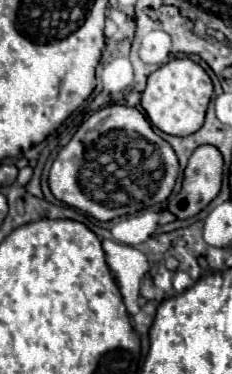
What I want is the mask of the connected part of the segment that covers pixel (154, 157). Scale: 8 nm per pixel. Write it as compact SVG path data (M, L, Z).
M109 104L93 112L69 144L61 148L49 172L49 188L57 200L107 222L165 202L175 186L177 172L179 162L175 152L153 132L147 118L137 108Z

